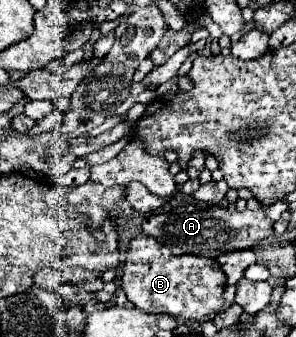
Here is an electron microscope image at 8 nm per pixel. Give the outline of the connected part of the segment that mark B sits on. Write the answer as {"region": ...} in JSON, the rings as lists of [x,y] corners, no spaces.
{"region":[[[144,235],[130,243],[126,251],[126,265],[122,267],[120,285],[134,307],[146,313],[168,313],[186,321],[204,321],[208,315],[222,311],[226,275],[220,269],[220,263],[210,257],[174,256],[168,247],[158,243],[153,237]]]}

